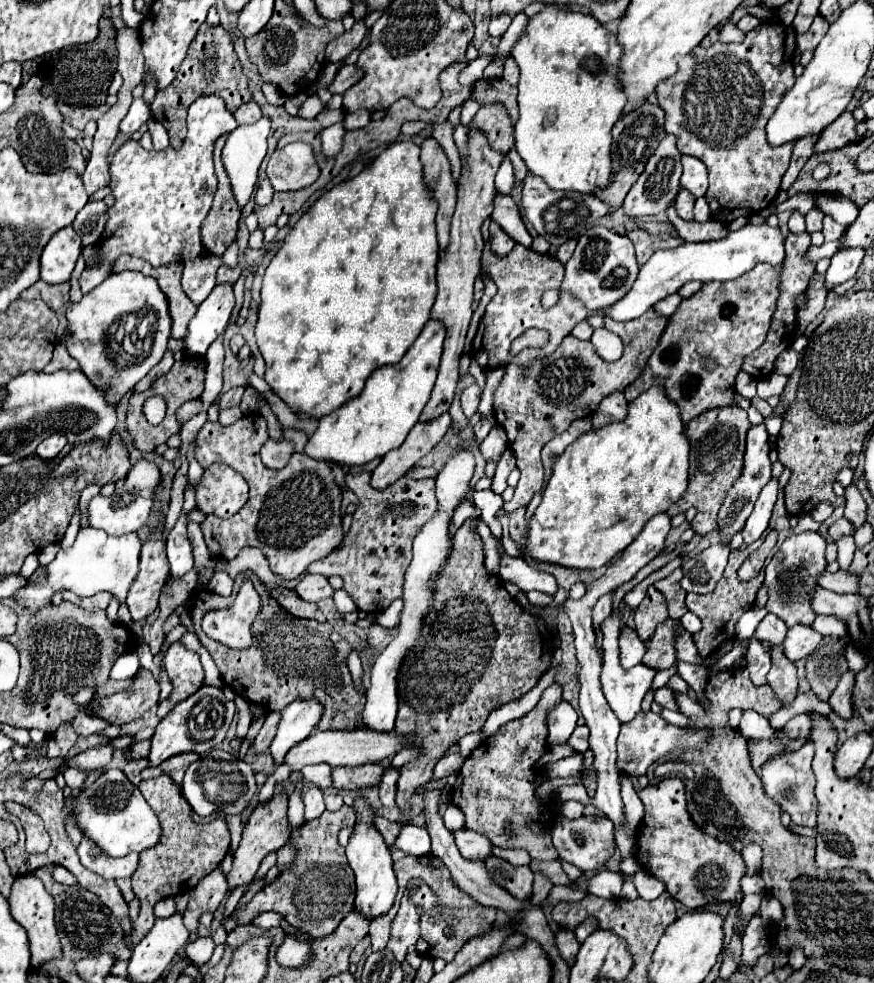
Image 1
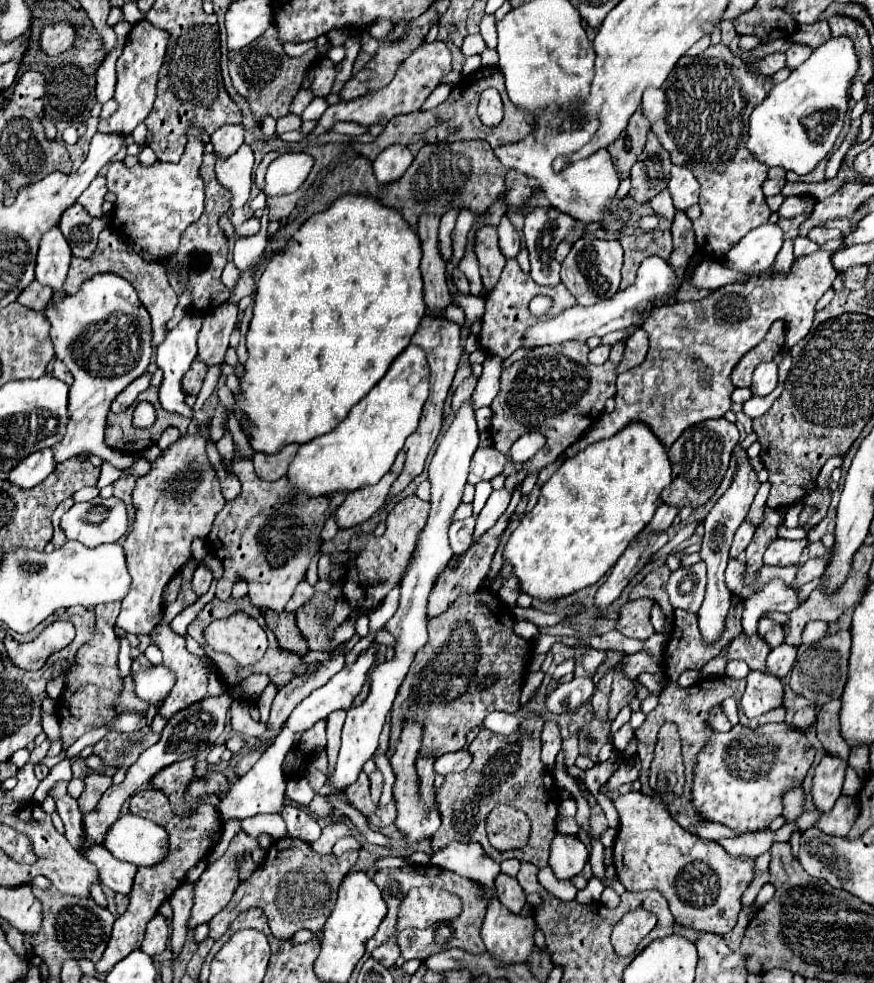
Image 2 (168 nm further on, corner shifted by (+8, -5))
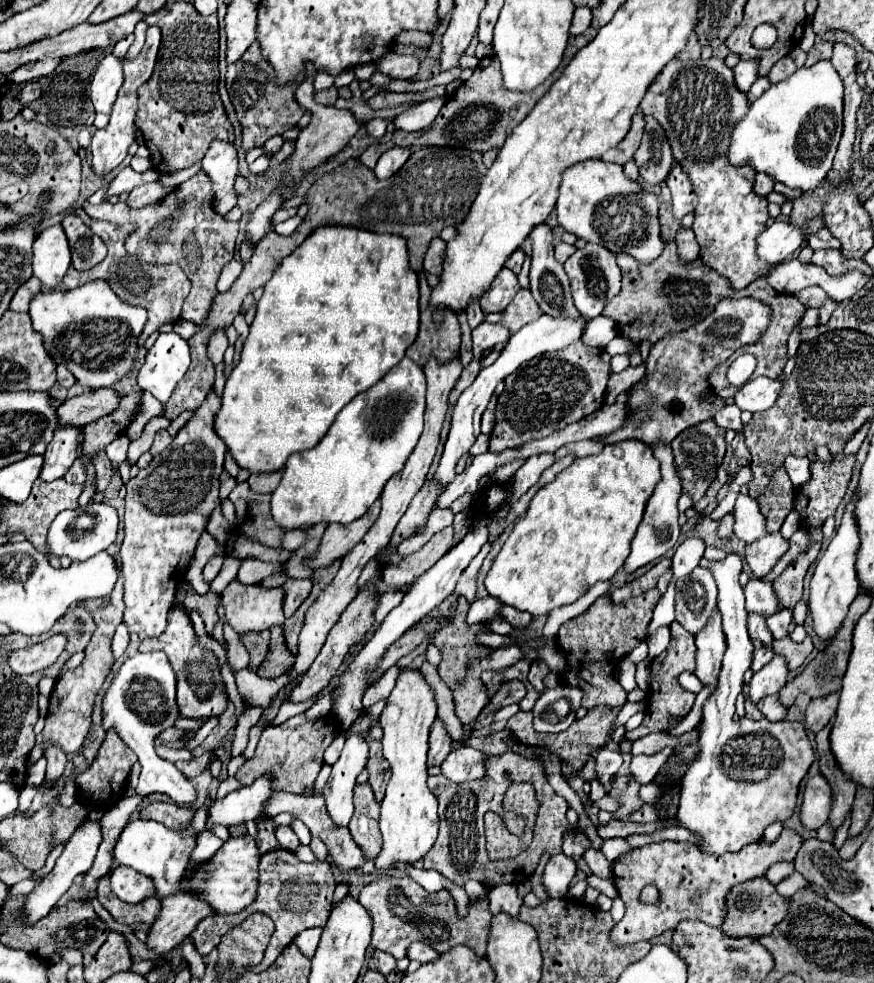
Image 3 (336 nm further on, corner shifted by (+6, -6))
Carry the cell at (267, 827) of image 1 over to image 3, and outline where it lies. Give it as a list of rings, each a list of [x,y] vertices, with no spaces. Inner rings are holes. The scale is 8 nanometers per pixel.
[[[176,893],[162,899],[162,909],[148,931],[146,947],[156,951],[158,957],[164,957],[208,915],[212,915],[212,909],[192,893]]]

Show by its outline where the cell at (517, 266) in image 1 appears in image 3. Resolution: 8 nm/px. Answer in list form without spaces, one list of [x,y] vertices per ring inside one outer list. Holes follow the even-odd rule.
[[[520,289],[516,293],[516,297],[512,299],[512,303],[508,305],[508,309],[504,311],[504,321],[502,325],[506,325],[512,333],[518,331],[522,325],[538,319],[542,315],[540,307],[536,305],[536,301],[532,299],[530,289]]]

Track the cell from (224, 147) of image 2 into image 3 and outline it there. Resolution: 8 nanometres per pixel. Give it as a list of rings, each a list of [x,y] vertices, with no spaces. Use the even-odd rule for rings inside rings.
[[[214,141],[202,159],[200,169],[210,177],[214,195],[216,195],[216,213],[226,215],[234,205],[236,205],[236,191],[234,191],[234,181],[236,181],[236,171],[238,171],[238,157],[236,157],[236,147],[226,141]]]

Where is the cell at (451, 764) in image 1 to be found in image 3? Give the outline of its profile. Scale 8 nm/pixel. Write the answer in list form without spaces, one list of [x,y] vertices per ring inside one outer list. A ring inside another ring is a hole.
[[[472,747],[454,749],[440,765],[442,775],[454,783],[482,779],[486,775],[486,759],[486,753]]]

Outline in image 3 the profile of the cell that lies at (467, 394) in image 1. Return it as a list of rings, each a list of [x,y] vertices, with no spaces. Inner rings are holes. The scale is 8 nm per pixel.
[[[472,359],[470,361],[470,365],[468,367],[464,367],[464,371],[462,371],[462,375],[460,375],[460,379],[458,379],[458,383],[456,383],[456,387],[452,389],[452,393],[450,393],[450,407],[454,407],[456,405],[456,401],[458,401],[458,397],[462,395],[462,391],[476,379],[476,375],[480,373],[480,359]]]

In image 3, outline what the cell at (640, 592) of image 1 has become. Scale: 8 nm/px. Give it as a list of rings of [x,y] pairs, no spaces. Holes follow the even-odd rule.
[[[734,553],[718,563],[703,557],[699,566],[708,567],[718,583],[718,611],[722,615],[722,631],[726,635],[726,653],[722,659],[718,689],[704,703],[704,717],[700,725],[702,751],[684,777],[676,819],[680,827],[698,833],[702,853],[724,855],[758,841],[770,823],[786,821],[792,815],[798,801],[798,785],[814,761],[814,751],[798,721],[766,721],[766,729],[762,729],[762,733],[760,729],[750,729],[750,719],[734,721],[732,699],[742,693],[742,677],[750,669],[754,653],[748,637],[744,593],[738,583],[742,559]]]

